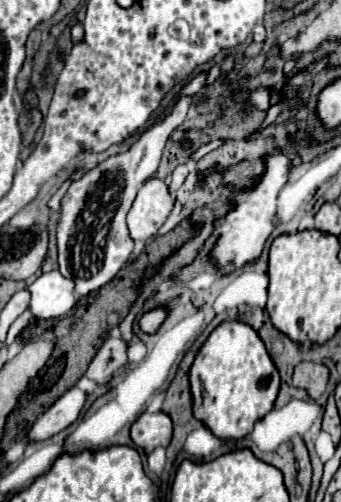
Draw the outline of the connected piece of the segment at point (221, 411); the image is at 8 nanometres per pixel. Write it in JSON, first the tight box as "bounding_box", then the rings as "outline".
{"bounding_box":[191,322,279,440],"outline":[[[221,322],[191,366],[193,414],[219,440],[239,440],[247,436],[257,420],[271,408],[279,392],[279,372],[271,362],[259,334],[243,322]]]}

